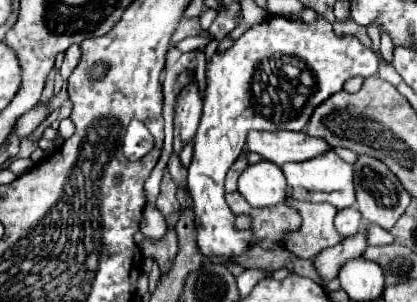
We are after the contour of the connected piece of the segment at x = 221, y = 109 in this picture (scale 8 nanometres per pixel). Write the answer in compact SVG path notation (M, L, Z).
M282 16L268 18L248 32L242 38L234 40L232 48L214 54L206 68L206 98L204 98L204 112L194 136L194 158L188 168L188 190L194 200L194 220L198 232L198 248L200 252L210 256L242 256L252 244L254 234L252 230L236 230L234 228L234 214L224 202L224 176L234 160L240 156L246 144L246 136L250 130L304 130L306 120L310 118L312 110L330 98L332 94L340 92L344 82L360 76L368 78L378 72L378 58L372 50L364 48L354 36L336 38L332 32L330 22L318 18L316 24L296 24Z

